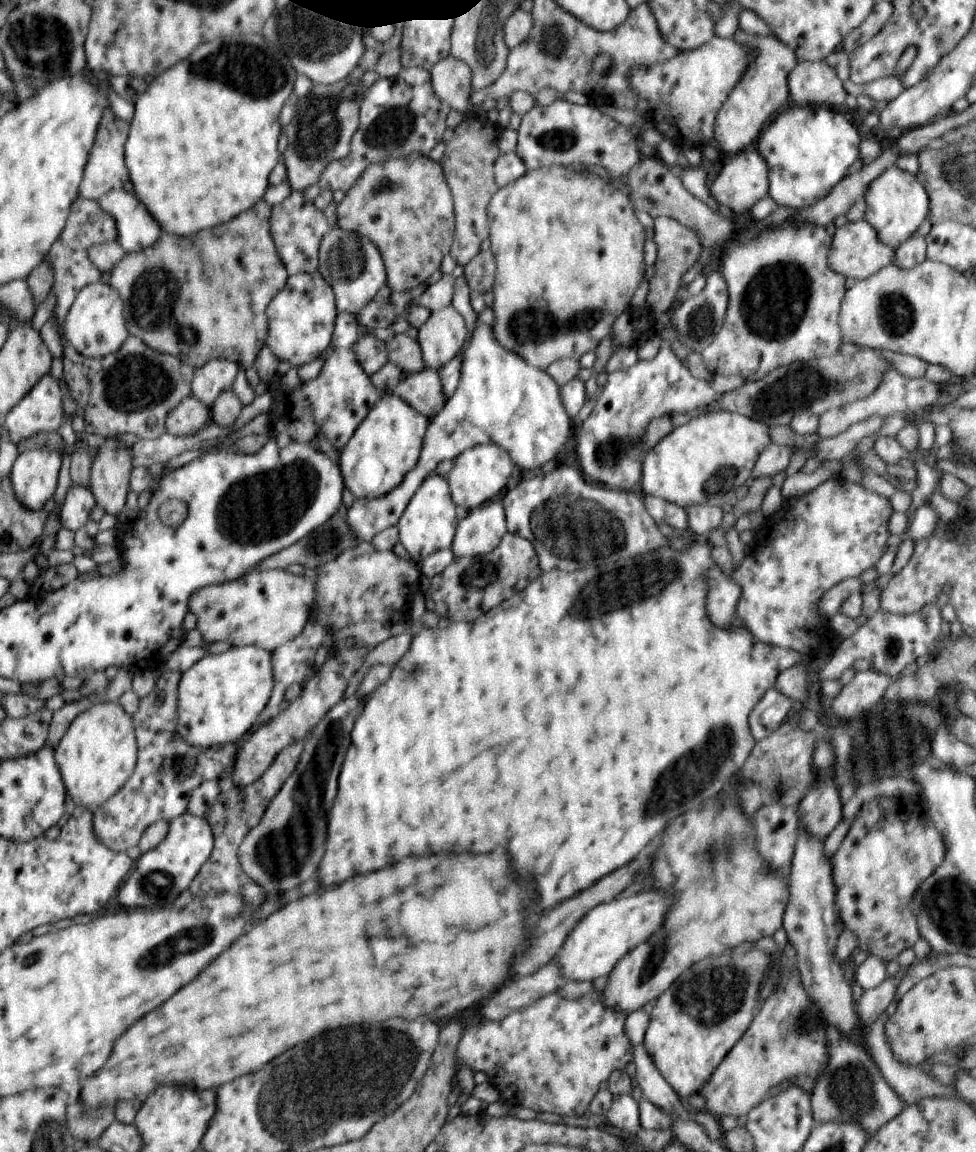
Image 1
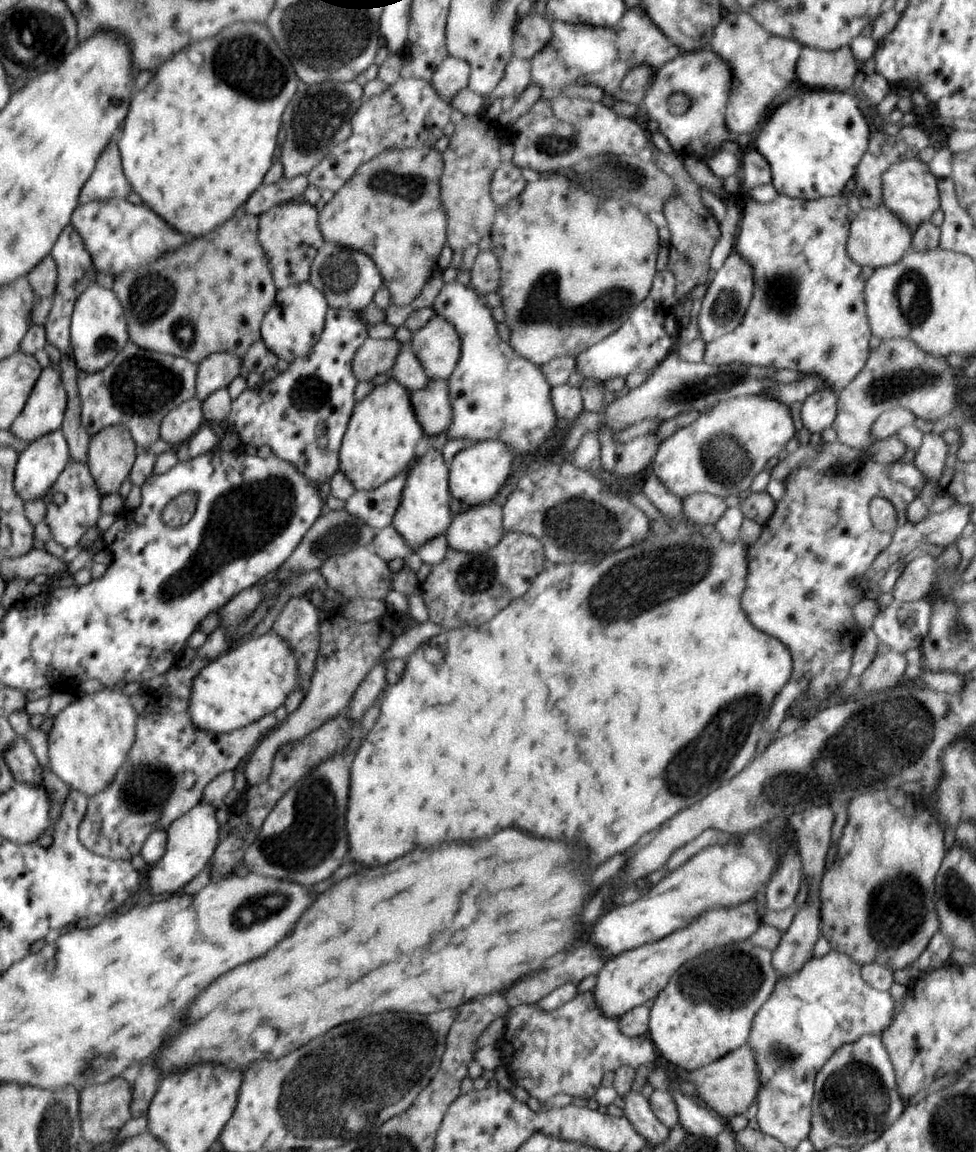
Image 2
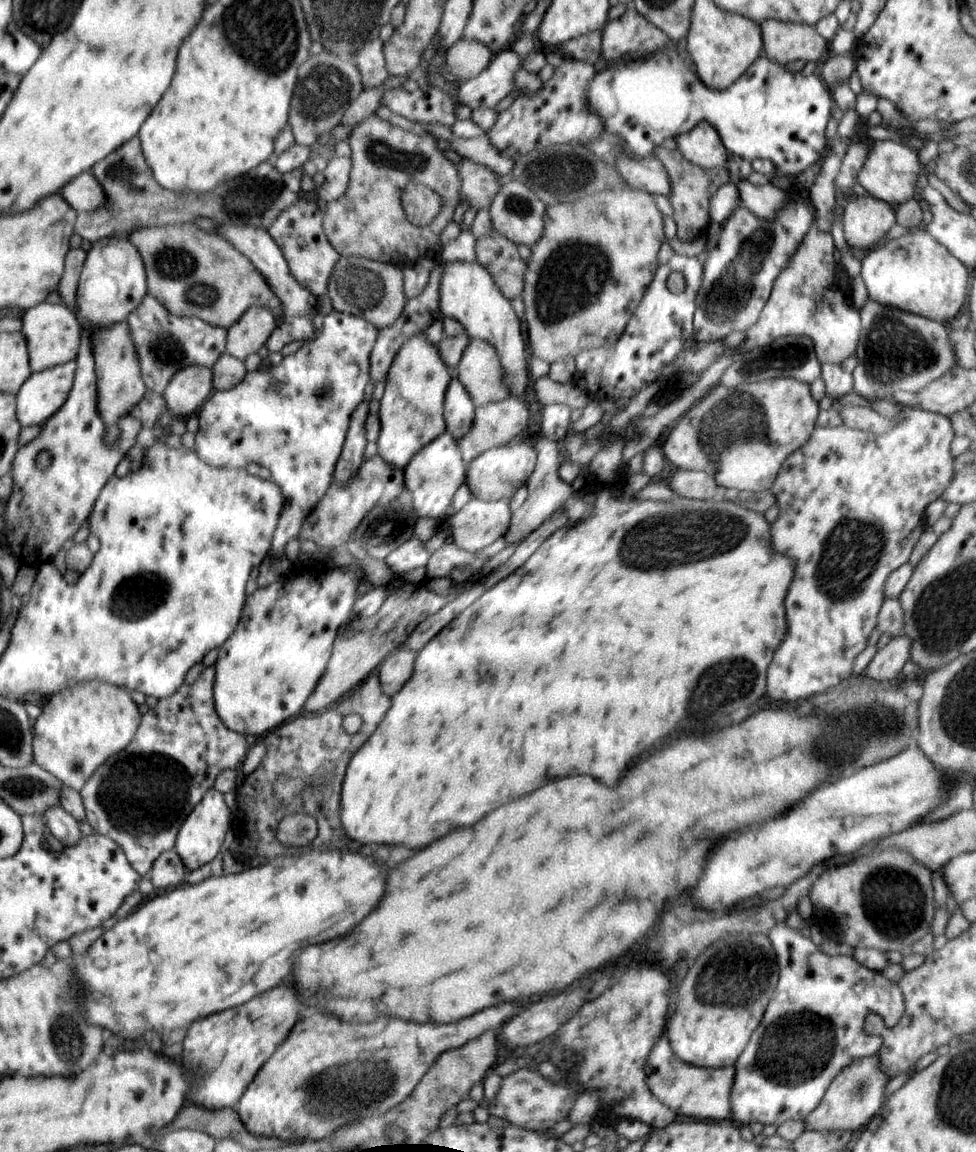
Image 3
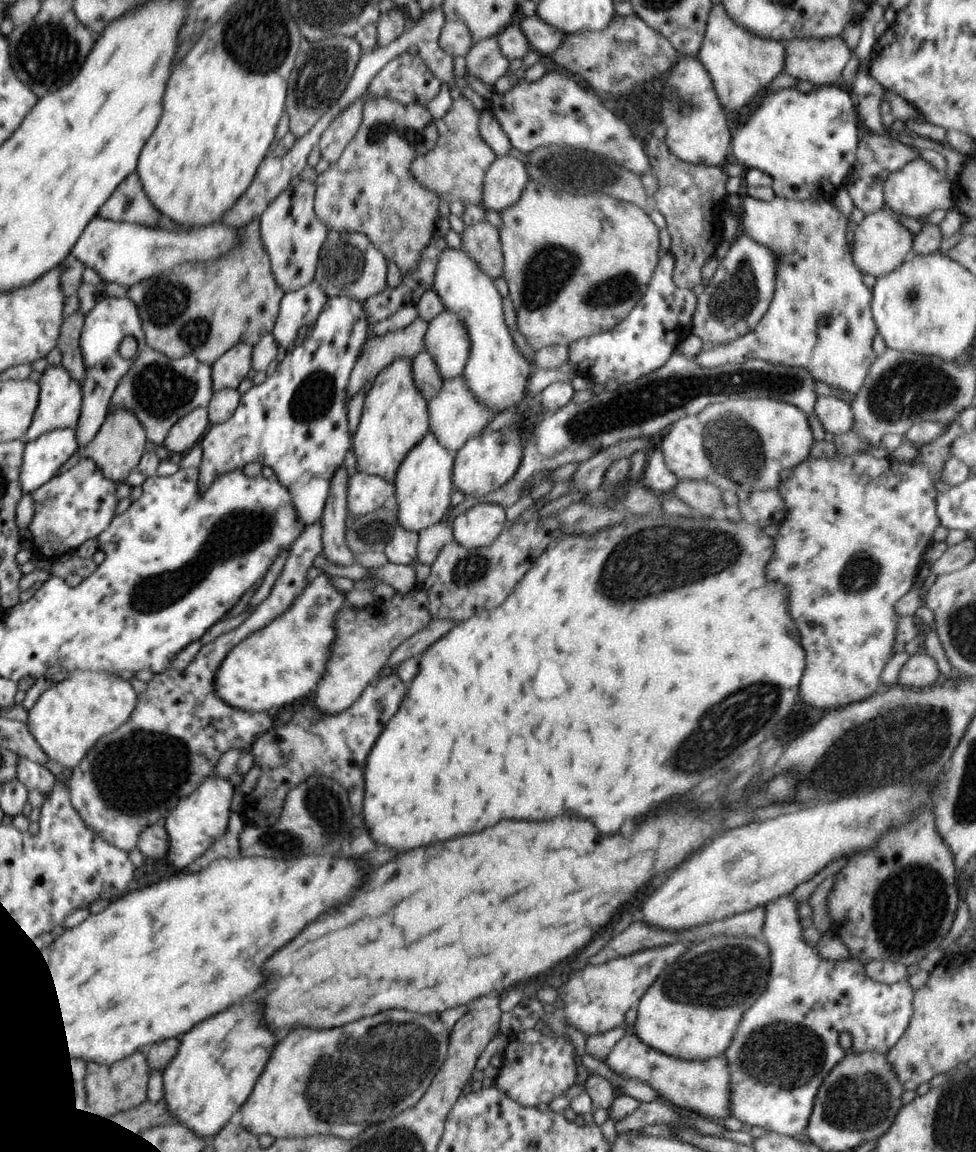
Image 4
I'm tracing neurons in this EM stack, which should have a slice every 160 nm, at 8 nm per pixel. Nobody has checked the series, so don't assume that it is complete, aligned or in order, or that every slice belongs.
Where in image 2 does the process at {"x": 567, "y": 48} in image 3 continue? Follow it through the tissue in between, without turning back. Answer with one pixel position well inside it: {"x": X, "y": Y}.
{"x": 533, "y": 34}

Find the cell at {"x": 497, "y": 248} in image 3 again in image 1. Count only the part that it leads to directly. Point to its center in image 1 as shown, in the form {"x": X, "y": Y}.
{"x": 480, "y": 274}

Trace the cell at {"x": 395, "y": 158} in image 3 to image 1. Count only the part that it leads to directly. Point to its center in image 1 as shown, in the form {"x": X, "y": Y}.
{"x": 404, "y": 206}

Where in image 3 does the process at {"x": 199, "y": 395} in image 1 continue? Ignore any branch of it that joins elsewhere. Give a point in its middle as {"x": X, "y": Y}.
{"x": 251, "y": 333}

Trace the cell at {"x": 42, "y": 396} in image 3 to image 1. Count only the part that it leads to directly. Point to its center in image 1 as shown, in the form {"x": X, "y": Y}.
{"x": 34, "y": 476}

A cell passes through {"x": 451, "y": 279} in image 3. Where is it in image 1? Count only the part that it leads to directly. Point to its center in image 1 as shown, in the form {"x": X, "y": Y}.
{"x": 501, "y": 400}

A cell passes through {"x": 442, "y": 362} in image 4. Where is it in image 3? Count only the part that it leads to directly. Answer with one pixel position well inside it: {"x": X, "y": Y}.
{"x": 479, "y": 370}

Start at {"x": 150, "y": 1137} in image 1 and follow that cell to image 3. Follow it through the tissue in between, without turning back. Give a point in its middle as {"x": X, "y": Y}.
{"x": 223, "y": 1054}

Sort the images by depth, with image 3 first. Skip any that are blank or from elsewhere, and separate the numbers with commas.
3, 4, 2, 1

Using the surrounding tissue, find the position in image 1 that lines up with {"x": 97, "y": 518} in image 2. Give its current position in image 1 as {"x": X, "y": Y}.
{"x": 97, "y": 513}

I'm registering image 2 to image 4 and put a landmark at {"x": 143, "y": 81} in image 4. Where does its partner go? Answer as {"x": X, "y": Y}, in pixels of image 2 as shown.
{"x": 128, "y": 67}

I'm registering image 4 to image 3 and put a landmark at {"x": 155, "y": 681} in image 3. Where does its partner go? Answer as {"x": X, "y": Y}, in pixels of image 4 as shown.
{"x": 159, "y": 663}

